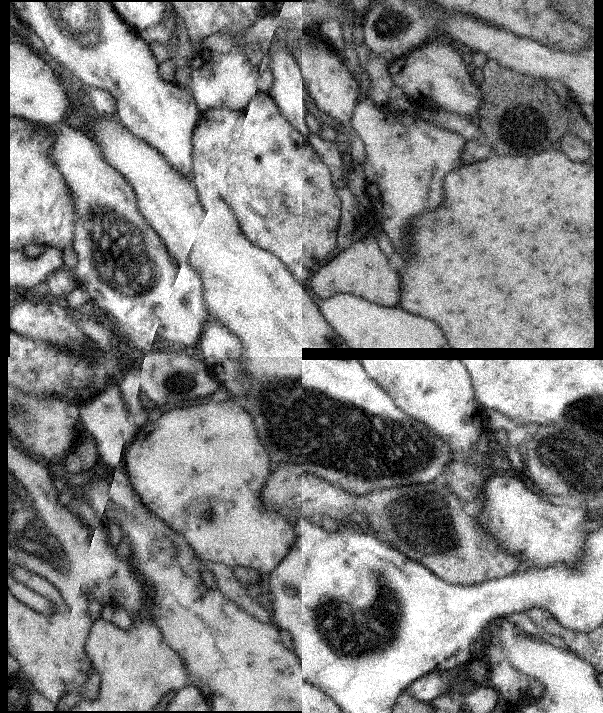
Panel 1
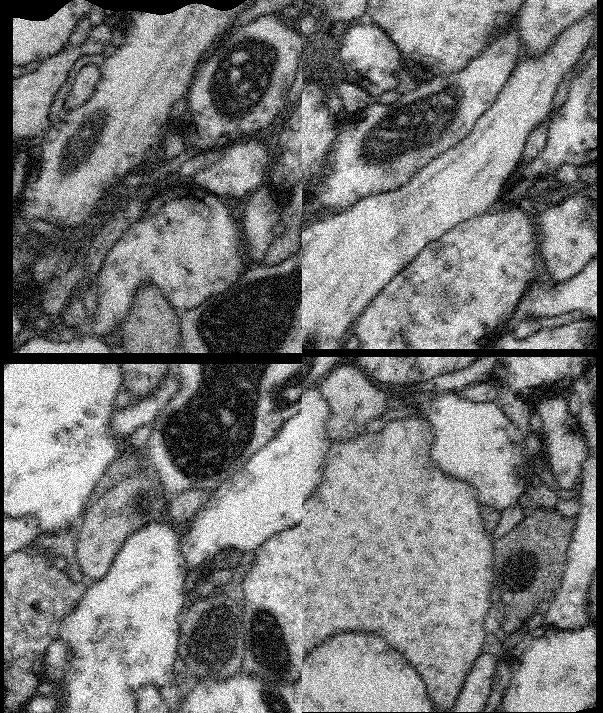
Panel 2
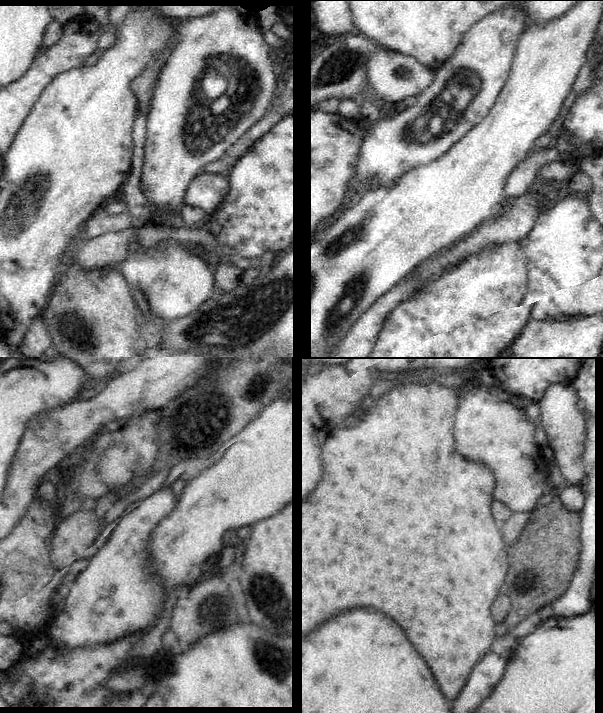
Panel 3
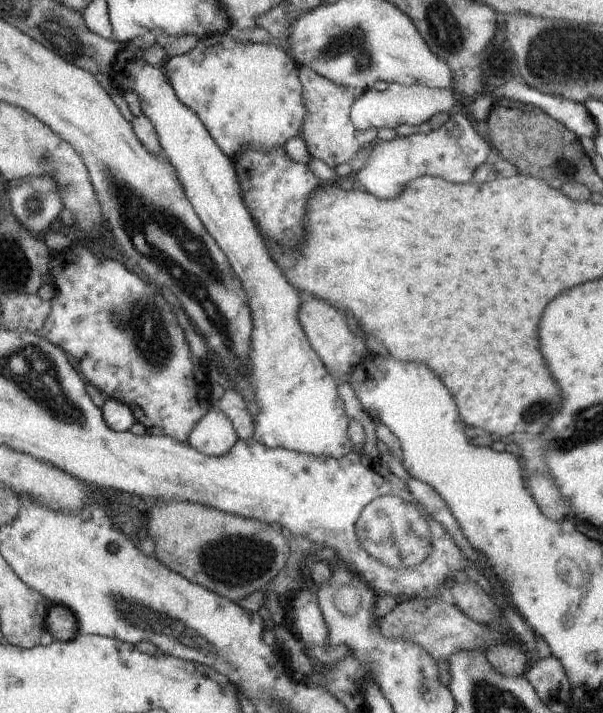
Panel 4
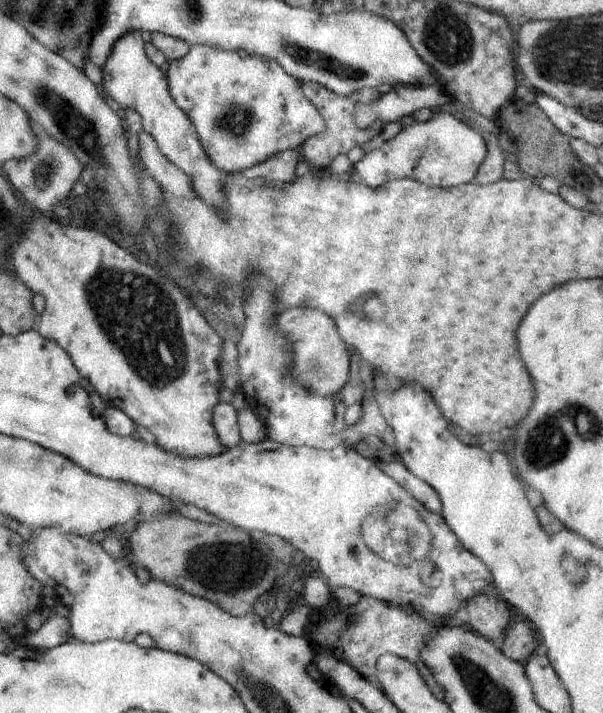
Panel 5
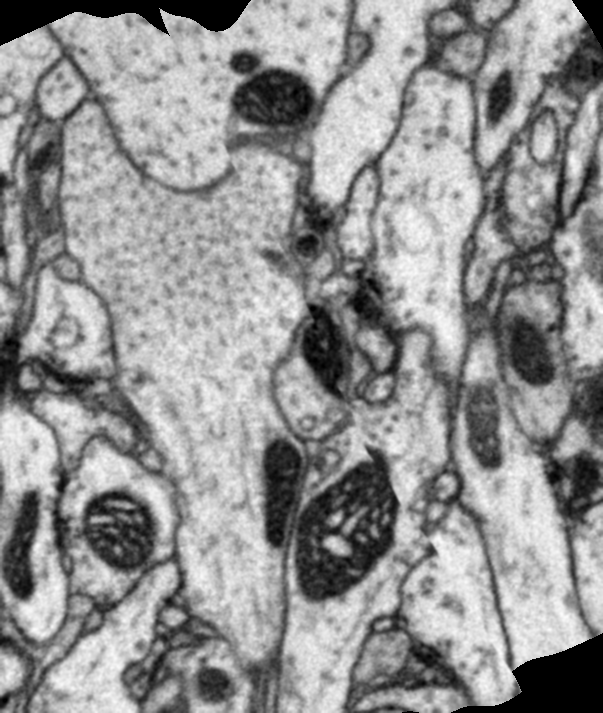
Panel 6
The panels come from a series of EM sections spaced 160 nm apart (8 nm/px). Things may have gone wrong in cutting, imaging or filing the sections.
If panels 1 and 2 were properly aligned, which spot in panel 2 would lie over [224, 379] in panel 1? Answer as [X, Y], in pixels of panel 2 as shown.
[269, 267]

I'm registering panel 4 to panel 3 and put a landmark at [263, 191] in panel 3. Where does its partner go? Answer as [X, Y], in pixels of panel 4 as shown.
[124, 358]

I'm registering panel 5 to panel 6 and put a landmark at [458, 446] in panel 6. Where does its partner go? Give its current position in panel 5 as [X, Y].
[146, 463]

